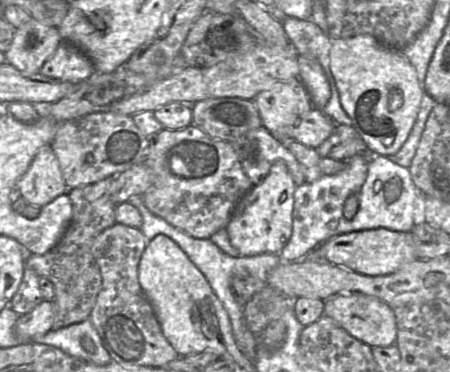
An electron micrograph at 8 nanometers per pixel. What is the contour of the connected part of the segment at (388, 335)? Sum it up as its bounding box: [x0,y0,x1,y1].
[324,293,397,347]

